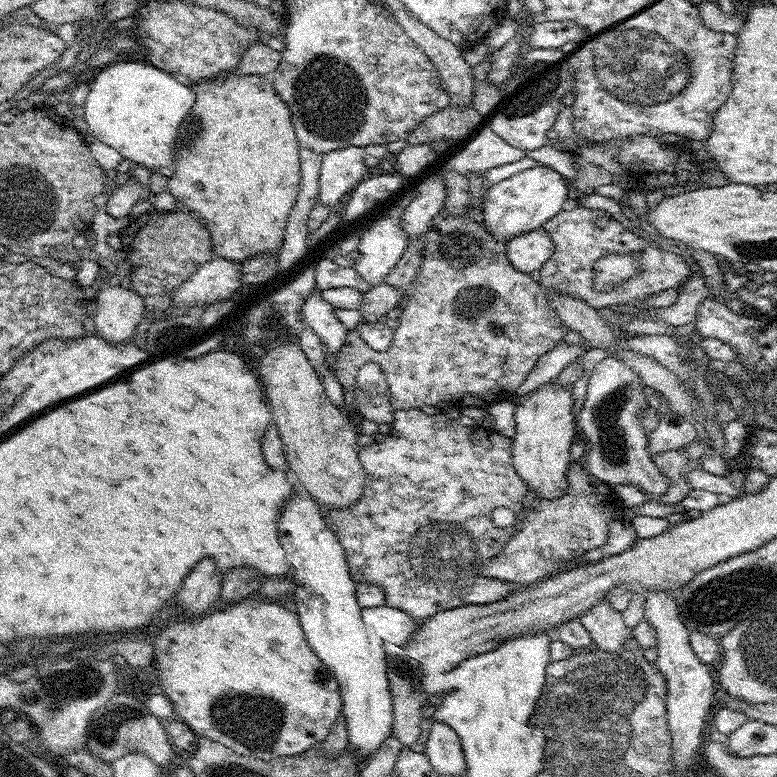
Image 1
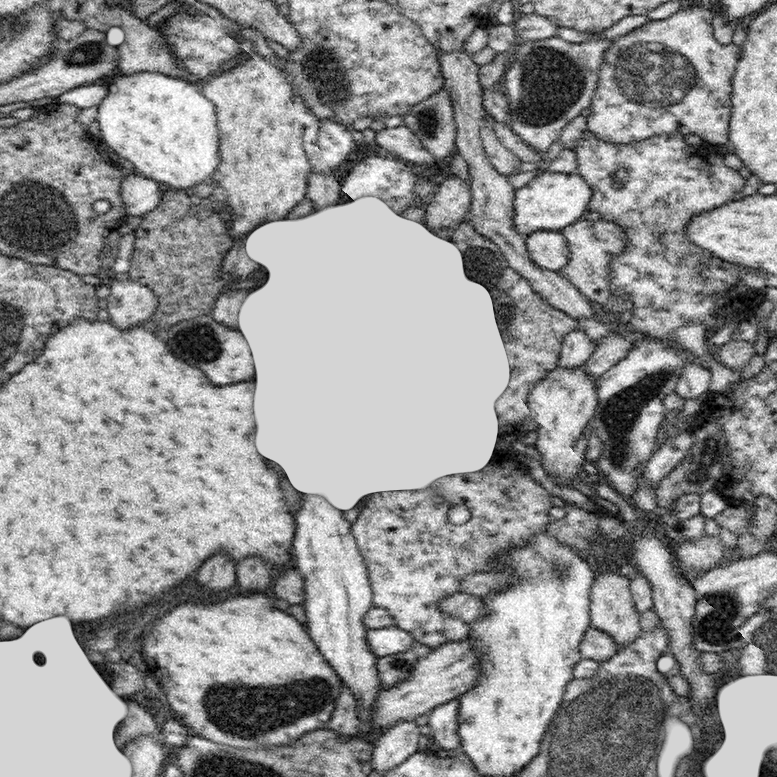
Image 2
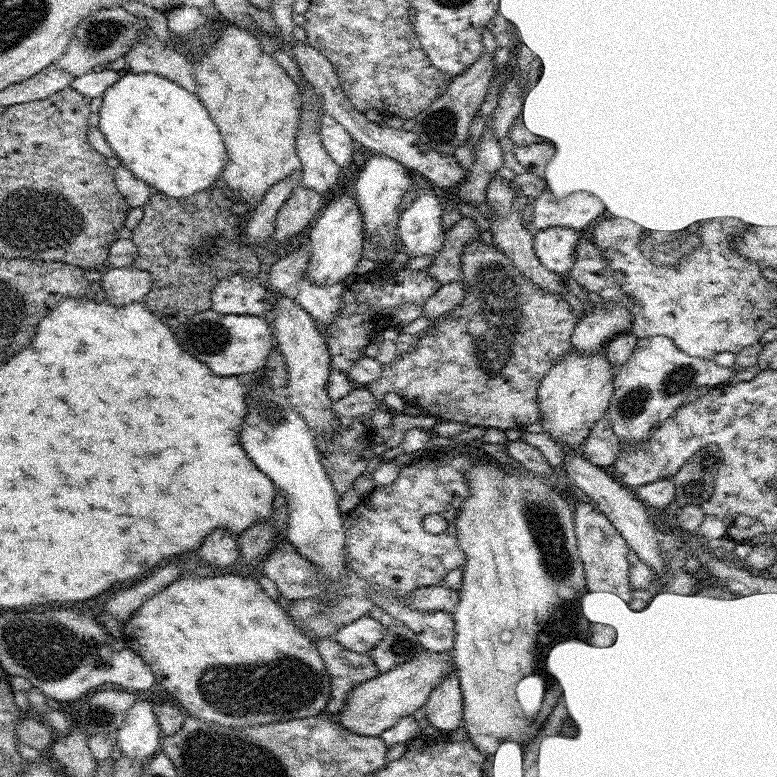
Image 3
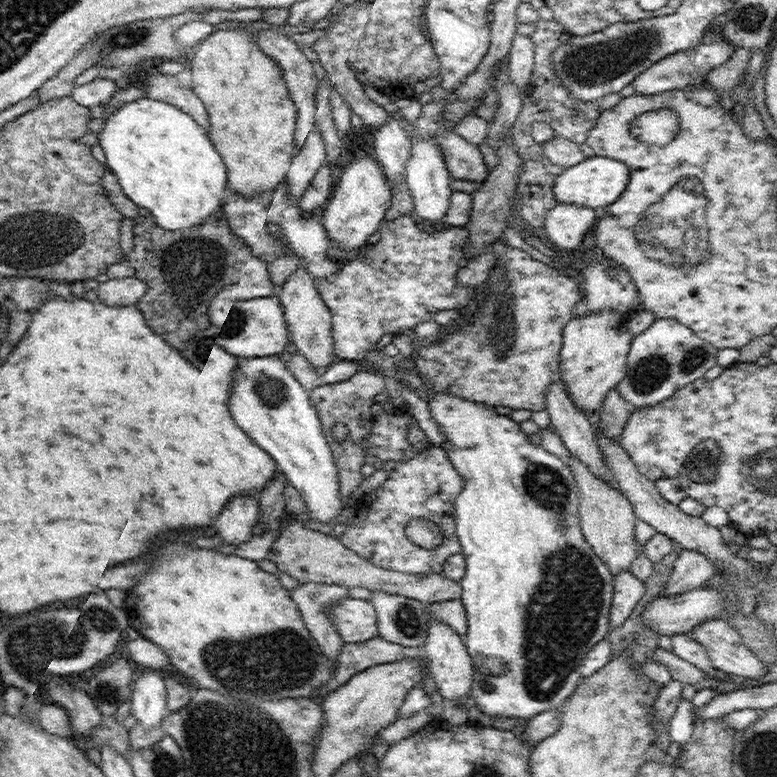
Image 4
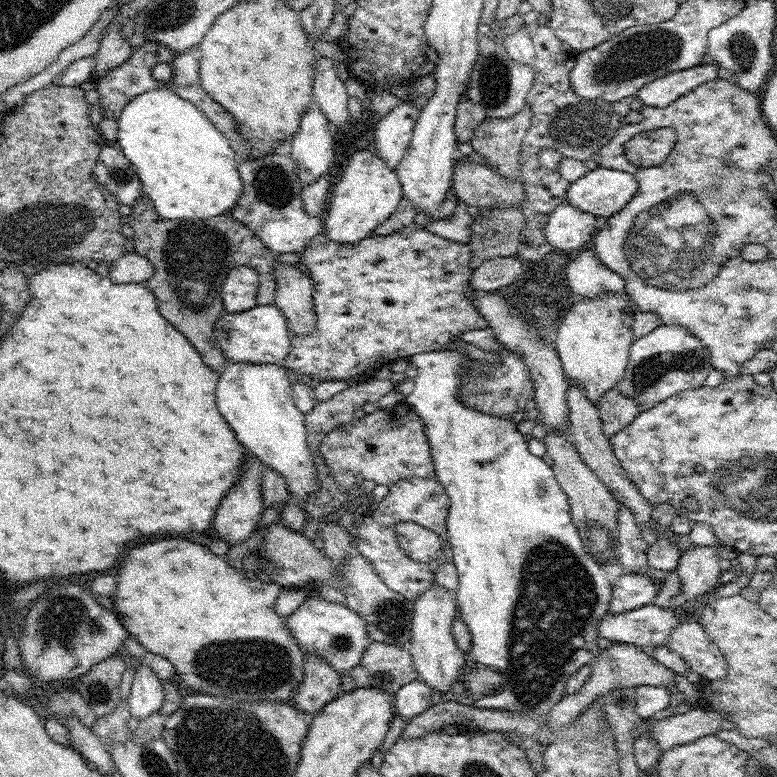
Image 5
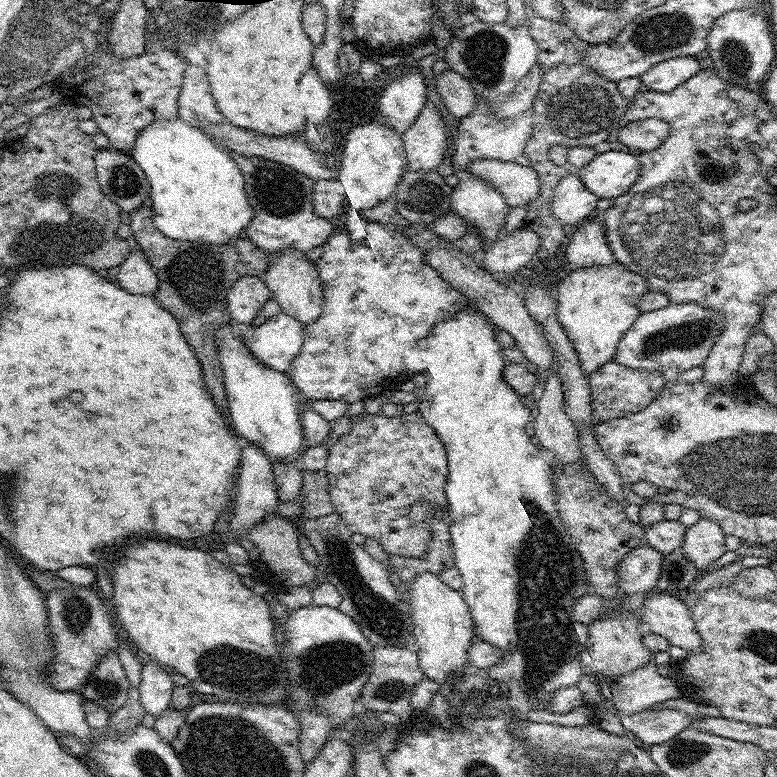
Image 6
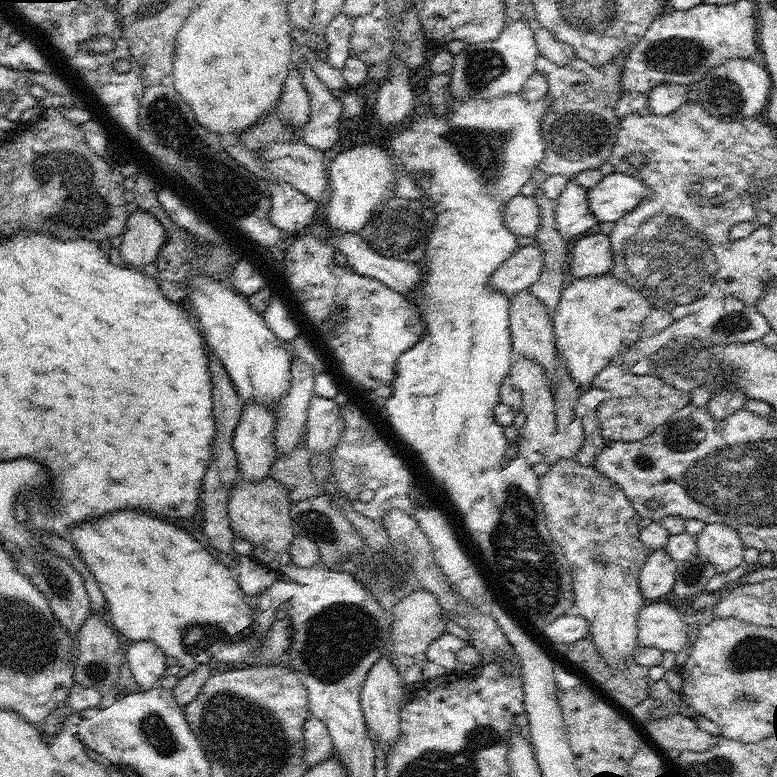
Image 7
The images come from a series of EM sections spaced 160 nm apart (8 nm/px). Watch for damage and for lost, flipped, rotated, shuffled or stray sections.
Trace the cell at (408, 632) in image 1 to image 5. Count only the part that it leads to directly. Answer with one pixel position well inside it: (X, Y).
(339, 637)

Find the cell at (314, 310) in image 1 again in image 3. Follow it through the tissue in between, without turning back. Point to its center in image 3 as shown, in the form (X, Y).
(324, 303)

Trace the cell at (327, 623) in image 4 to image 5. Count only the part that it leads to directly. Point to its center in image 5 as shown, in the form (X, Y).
(322, 685)

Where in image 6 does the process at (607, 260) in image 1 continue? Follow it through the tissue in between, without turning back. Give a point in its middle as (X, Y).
(680, 227)

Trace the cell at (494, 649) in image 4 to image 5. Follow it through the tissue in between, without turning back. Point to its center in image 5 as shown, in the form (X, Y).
(533, 599)

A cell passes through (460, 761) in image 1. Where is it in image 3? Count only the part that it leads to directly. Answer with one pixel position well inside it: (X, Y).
(445, 707)

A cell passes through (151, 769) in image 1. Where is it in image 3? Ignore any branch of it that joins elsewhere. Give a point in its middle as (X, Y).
(140, 735)

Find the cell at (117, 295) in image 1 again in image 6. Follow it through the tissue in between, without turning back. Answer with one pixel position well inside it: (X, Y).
(135, 275)

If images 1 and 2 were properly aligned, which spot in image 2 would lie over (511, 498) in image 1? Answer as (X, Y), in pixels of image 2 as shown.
(531, 518)

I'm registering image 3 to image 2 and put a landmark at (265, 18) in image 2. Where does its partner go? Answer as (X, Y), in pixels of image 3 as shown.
(271, 25)

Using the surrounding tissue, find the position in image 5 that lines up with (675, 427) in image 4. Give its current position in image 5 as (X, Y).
(668, 441)

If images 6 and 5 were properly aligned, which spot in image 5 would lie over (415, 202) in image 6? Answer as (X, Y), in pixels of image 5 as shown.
(421, 216)

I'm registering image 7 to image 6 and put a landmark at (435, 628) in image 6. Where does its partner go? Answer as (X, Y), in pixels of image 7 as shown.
(459, 589)

